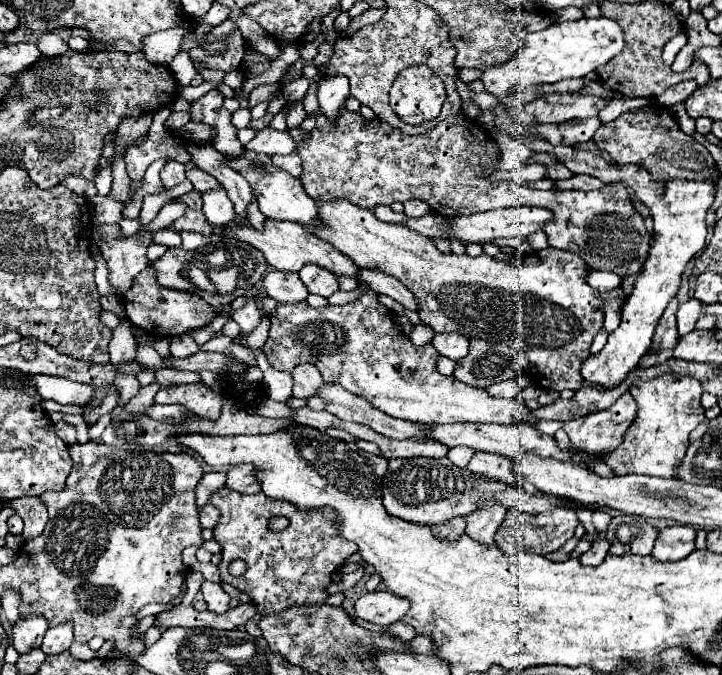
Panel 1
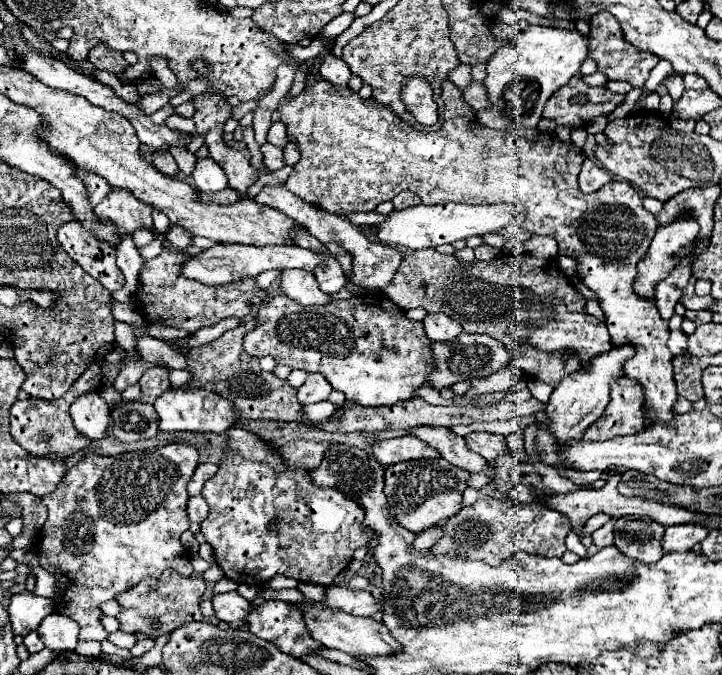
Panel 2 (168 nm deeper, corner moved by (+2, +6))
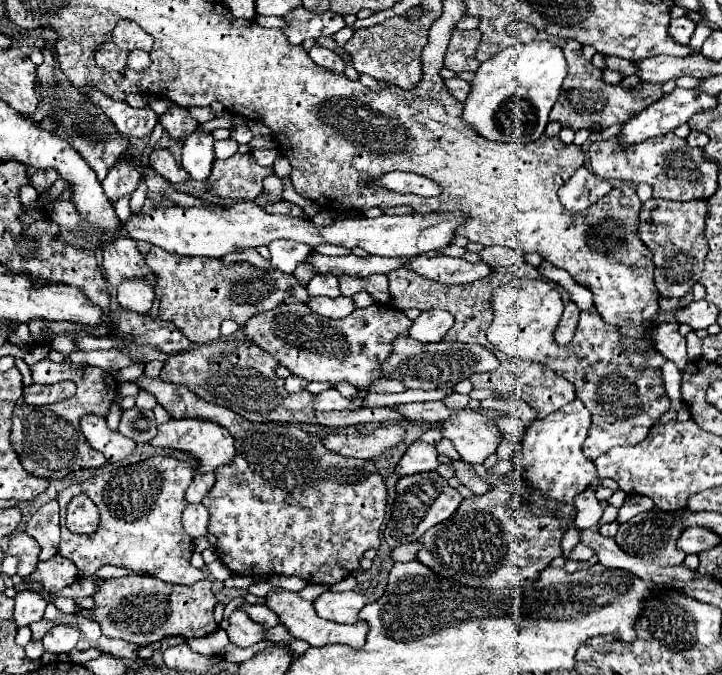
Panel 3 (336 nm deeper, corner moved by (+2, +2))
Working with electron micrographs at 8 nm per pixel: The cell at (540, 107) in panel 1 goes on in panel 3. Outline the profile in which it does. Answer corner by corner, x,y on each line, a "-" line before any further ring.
566,39
562,49
566,53
566,61
570,69
568,69
568,77
564,79
560,97
550,111
550,121
558,121
562,123
562,127
570,127
572,131
608,129
614,123
628,121
628,117
634,117
636,113
640,113
640,109
646,109
648,105
652,105
652,101
658,101
662,97
662,85
654,85
654,83
644,83
640,89
624,89
620,85
606,85
602,81
602,71
596,69
592,63
584,61
580,43

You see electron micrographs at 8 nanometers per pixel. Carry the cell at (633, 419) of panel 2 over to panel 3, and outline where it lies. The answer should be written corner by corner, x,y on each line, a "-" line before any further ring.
512,279
494,291
492,309
494,321
486,331
486,337
496,349
512,357
540,361
574,383
576,397
592,413
592,429
582,445
588,459
594,461
616,445
640,443
650,427
670,409
670,399
664,391
660,373
664,357
658,351
652,351
646,357
646,371
636,371
628,359
614,353
614,349
622,349
620,335
612,325
606,325
594,309
580,311
576,335
568,345
558,345
554,341
564,303
552,283
540,279

